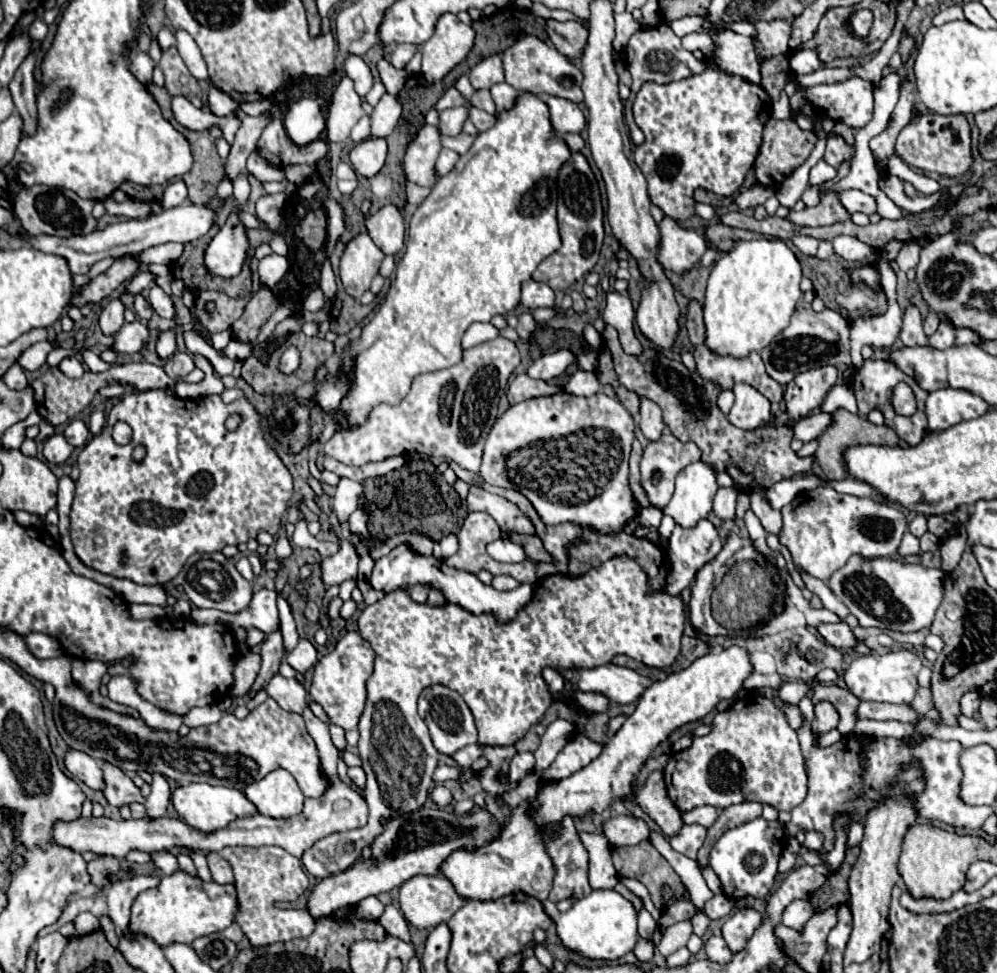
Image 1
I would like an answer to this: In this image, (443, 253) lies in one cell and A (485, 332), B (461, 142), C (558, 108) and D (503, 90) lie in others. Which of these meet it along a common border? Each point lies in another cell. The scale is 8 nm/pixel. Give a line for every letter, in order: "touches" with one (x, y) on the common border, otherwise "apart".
A: touches (466, 331)
B: touches (469, 146)
C: touches (549, 117)
D: touches (510, 105)

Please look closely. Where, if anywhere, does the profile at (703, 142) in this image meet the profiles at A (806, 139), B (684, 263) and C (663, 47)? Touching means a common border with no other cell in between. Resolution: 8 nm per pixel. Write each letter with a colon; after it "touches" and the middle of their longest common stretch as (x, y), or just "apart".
A: touches (761, 140)
B: touches (674, 219)
C: touches (634, 99)

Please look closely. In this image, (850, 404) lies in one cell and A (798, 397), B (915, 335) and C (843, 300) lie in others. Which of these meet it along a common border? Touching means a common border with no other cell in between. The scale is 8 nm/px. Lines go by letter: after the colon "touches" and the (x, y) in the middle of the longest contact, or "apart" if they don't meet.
A: touches (825, 396)
B: apart
C: apart

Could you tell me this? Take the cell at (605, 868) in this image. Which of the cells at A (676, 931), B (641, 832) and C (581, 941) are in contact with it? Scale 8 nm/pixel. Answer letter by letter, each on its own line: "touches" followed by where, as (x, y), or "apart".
A: apart
B: touches (607, 840)
C: touches (603, 889)

